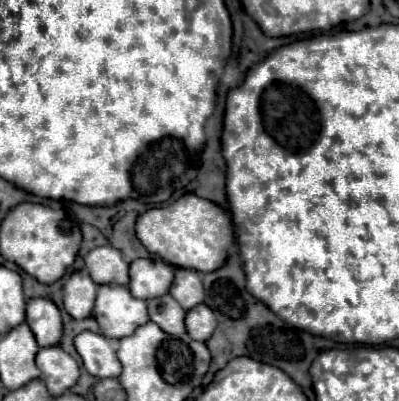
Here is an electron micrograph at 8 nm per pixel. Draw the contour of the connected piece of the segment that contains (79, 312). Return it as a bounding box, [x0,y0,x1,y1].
[63,271,97,319]

